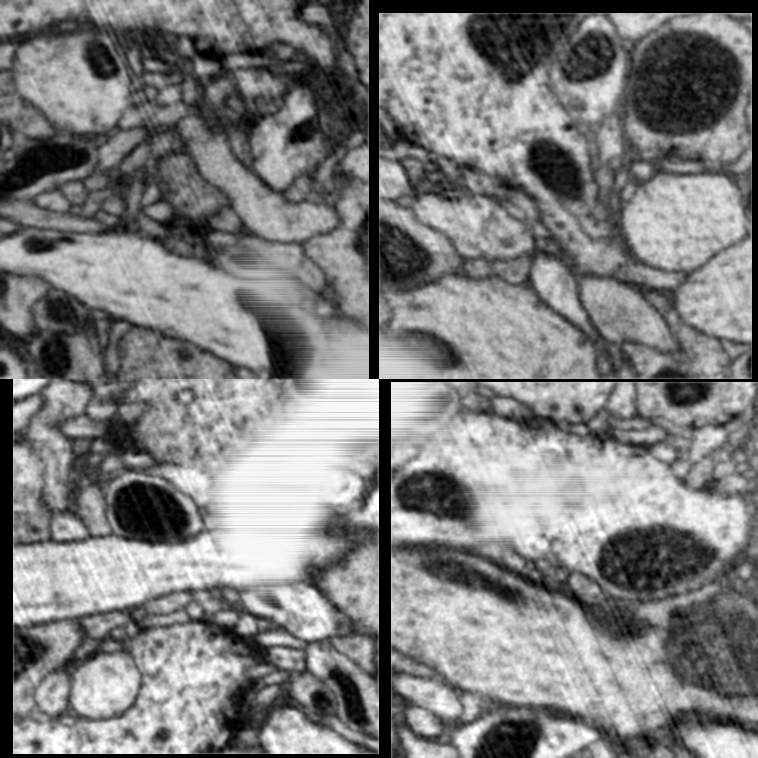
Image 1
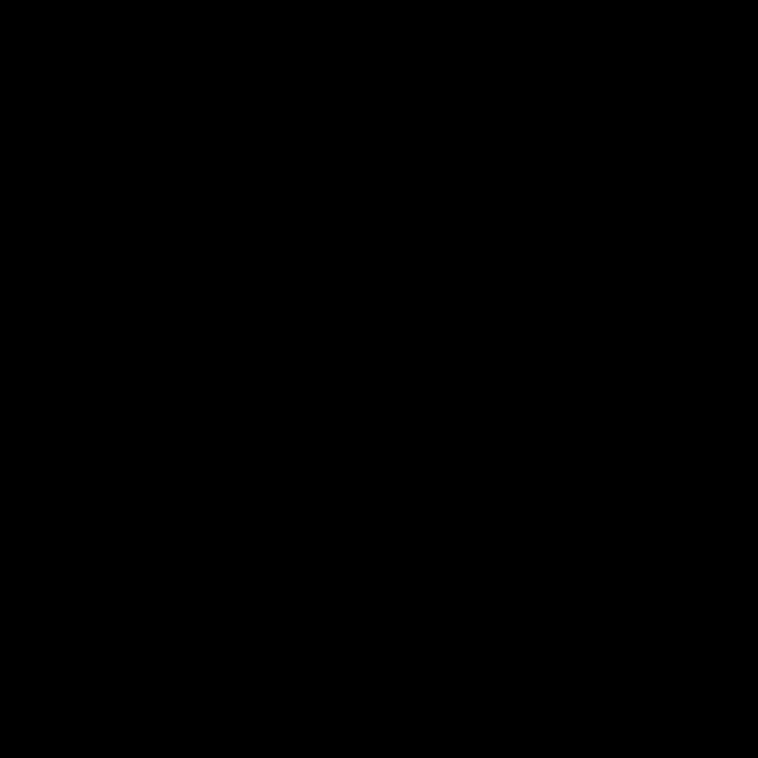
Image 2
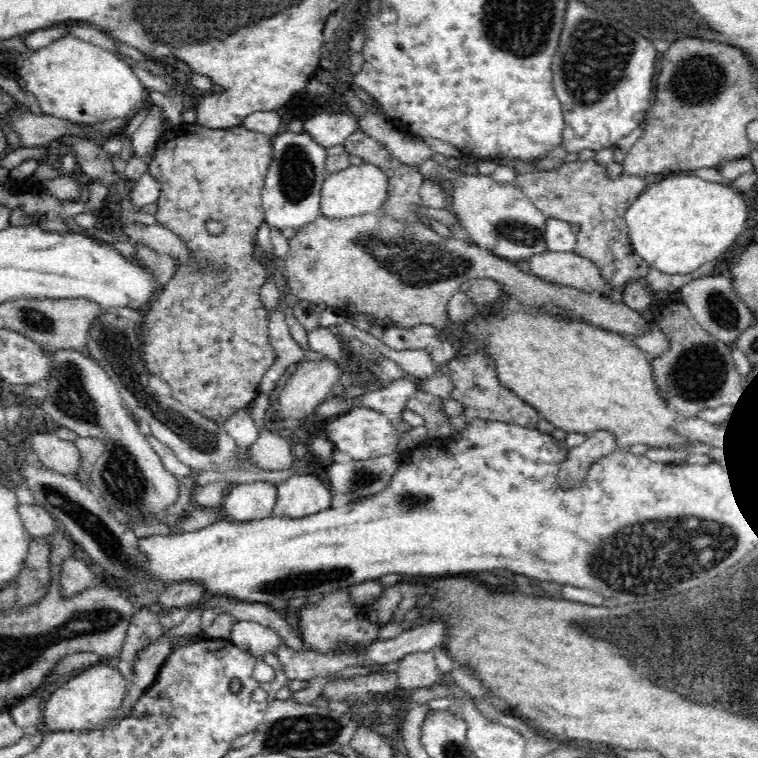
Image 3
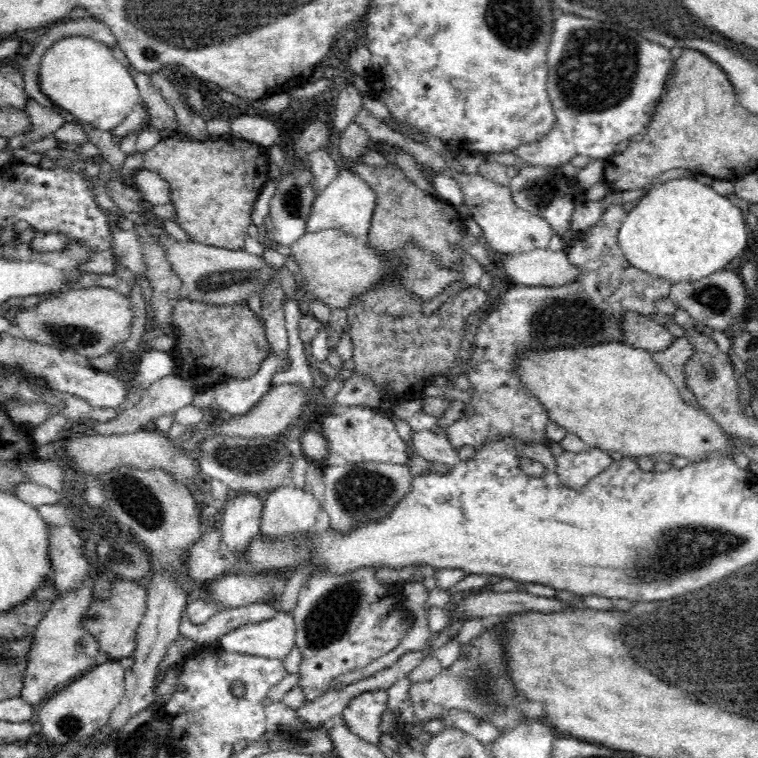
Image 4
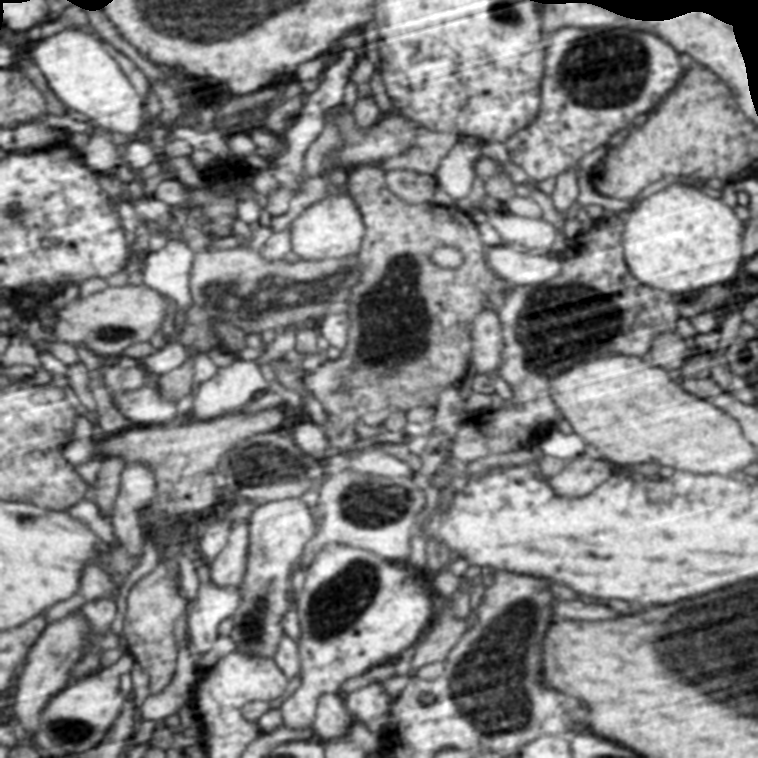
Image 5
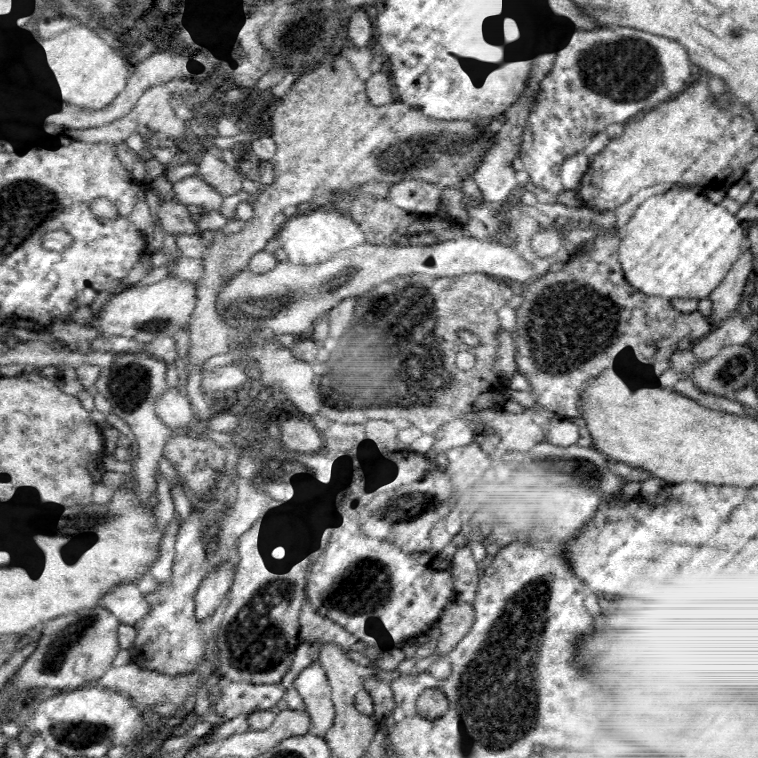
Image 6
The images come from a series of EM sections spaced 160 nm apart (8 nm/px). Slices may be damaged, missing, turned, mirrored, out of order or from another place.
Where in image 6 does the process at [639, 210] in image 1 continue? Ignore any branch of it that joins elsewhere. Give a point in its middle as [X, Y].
[680, 246]

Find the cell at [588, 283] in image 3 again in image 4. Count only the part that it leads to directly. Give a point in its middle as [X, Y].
[551, 268]

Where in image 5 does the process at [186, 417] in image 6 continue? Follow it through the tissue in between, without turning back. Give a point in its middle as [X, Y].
[145, 405]

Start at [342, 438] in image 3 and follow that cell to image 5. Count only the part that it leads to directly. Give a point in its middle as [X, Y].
[374, 463]

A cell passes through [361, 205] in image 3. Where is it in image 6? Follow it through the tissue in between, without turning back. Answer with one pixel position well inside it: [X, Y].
[313, 239]

